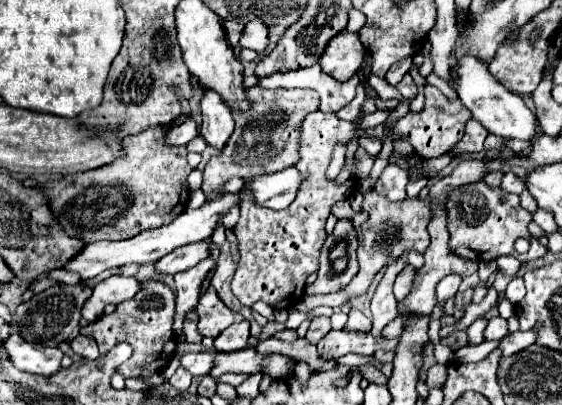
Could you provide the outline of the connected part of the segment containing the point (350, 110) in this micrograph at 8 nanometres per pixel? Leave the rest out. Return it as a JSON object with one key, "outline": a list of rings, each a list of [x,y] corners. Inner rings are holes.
{"outline":[[[364,83],[358,84],[356,88],[356,96],[352,100],[352,102],[344,106],[342,109],[340,109],[336,113],[338,118],[340,118],[341,120],[345,120],[345,121],[360,120],[359,112],[360,112],[362,104],[364,103],[366,99],[366,94],[363,89],[363,84]]]}

